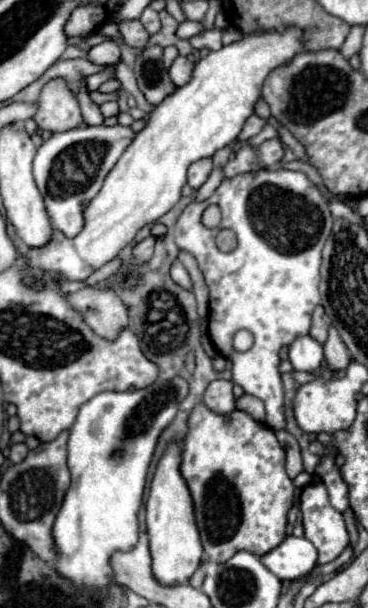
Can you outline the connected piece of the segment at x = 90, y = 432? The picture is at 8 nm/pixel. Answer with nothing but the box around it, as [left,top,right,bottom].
[53,377,189,589]

